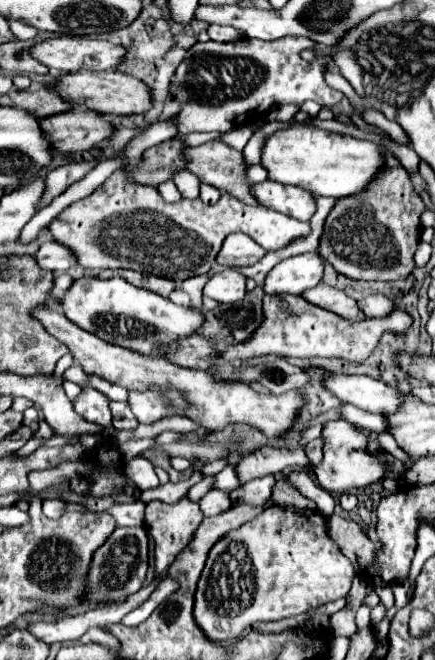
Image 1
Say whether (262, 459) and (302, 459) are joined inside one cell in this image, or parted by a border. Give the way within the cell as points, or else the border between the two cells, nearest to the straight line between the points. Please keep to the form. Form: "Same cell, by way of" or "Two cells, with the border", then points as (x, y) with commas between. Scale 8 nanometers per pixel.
Same cell, by way of (280, 459)

